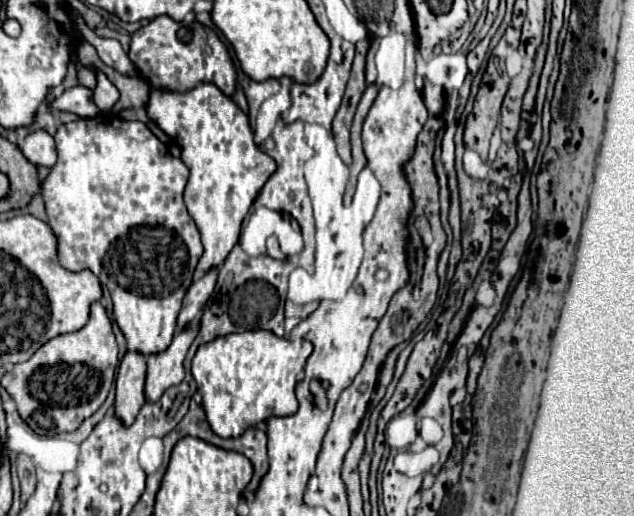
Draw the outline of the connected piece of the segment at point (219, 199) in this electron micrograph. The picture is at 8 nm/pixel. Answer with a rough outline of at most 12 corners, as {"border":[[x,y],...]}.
{"border":[[214,84],[152,88],[148,116],[182,148],[184,202],[222,266],[276,162]]}

